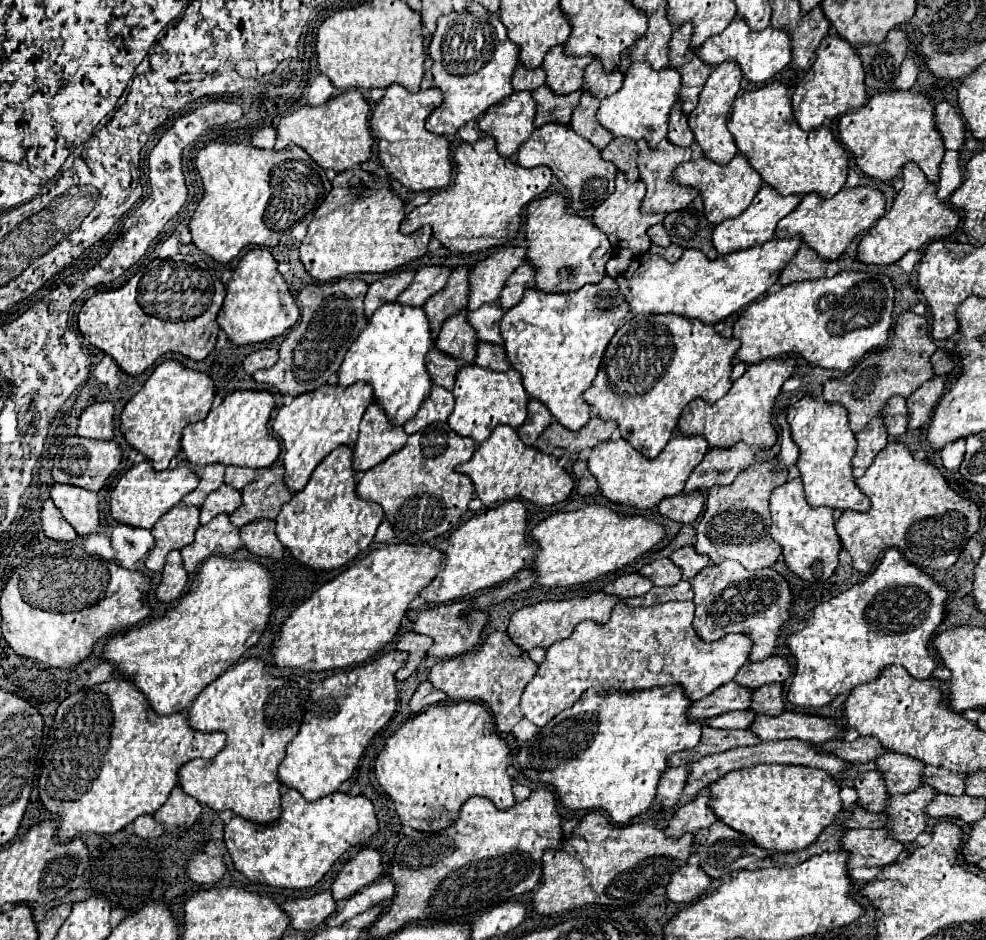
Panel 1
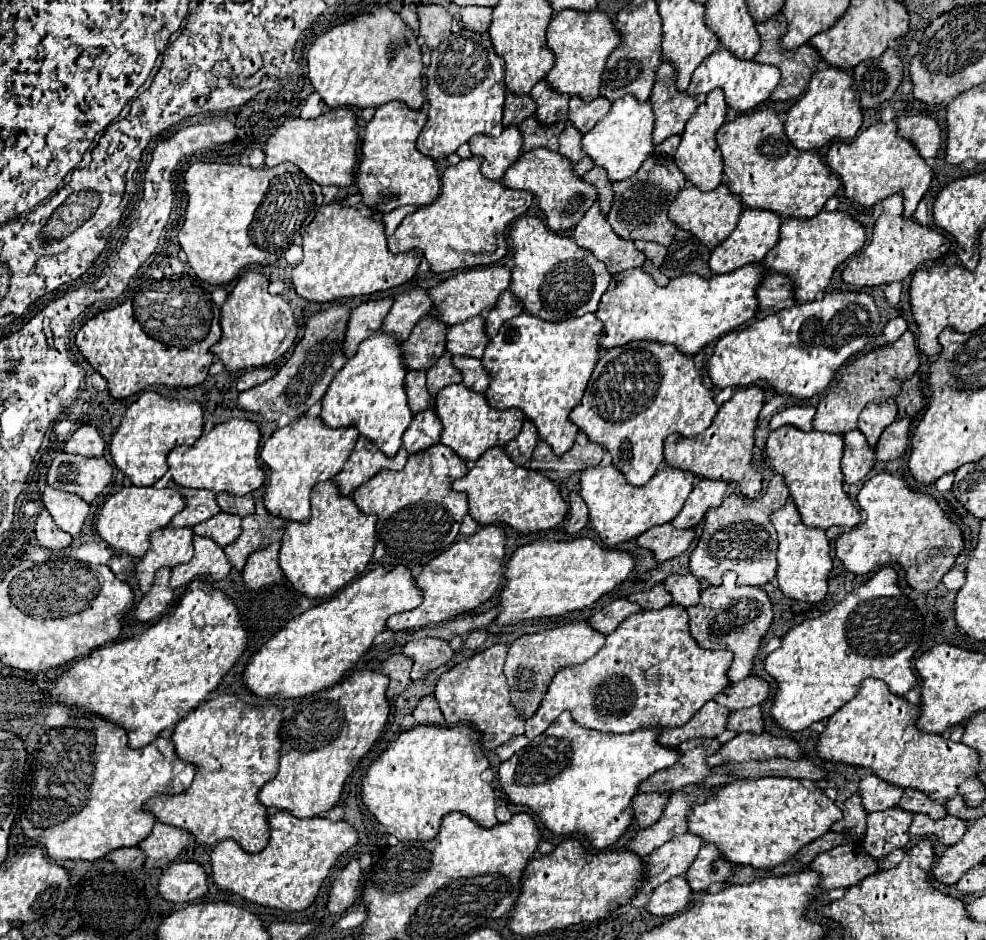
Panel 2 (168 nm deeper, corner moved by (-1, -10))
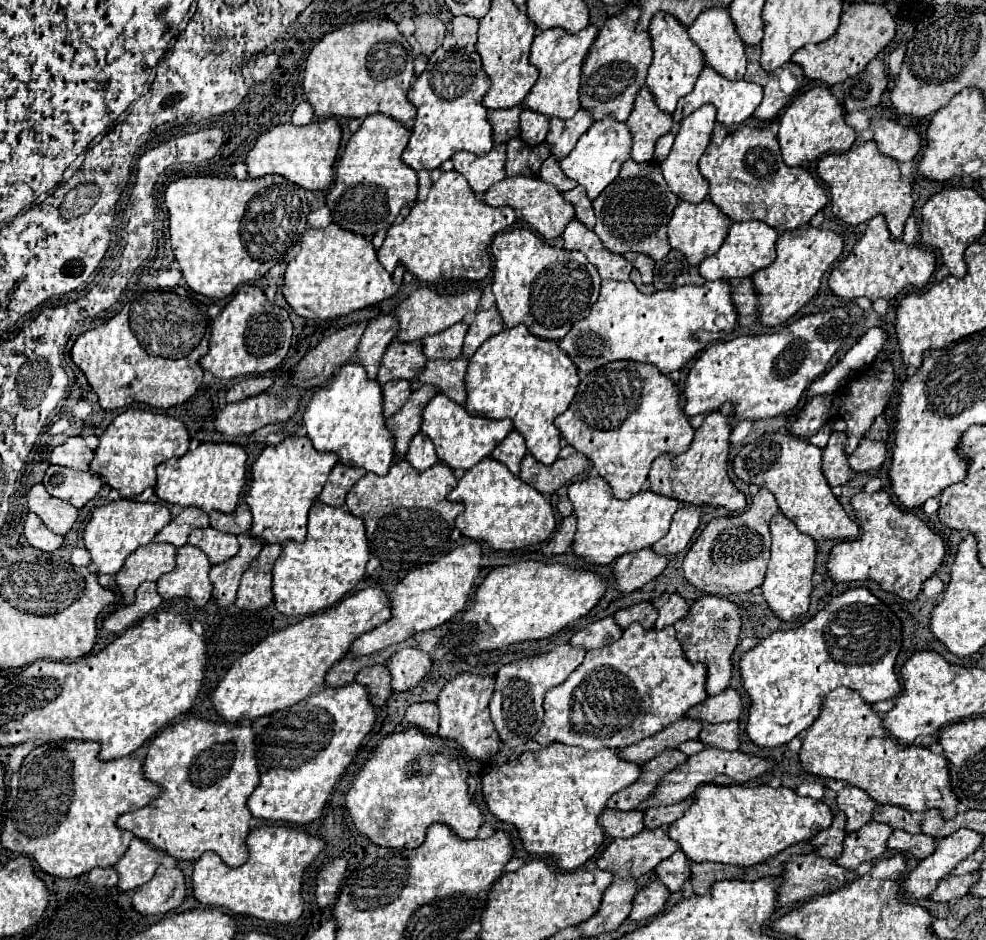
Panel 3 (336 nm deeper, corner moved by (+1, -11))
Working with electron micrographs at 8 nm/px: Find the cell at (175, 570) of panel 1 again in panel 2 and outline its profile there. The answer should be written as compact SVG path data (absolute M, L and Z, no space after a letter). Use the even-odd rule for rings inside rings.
M171 568L157 570L151 590L141 598L141 602L133 612L137 622L149 622L165 614L165 610L173 600L173 590L169 588L169 576L171 576Z

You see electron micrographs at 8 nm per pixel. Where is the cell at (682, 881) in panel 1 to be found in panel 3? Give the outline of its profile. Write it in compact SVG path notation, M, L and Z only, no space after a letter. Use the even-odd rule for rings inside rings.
M661 881L651 883L651 887L645 887L635 897L635 903L633 903L629 919L643 921L643 919L651 919L651 917L659 915L665 909L665 903L667 903L669 895L671 895L671 891Z

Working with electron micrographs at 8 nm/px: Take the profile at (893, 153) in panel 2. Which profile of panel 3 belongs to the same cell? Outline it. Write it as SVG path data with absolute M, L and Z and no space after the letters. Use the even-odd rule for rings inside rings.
M873 139L855 145L845 153L821 157L817 163L817 173L829 185L831 209L839 219L849 225L859 225L881 213L887 219L891 235L901 237L905 221L913 209L913 183L907 179L903 181L899 163L883 155Z

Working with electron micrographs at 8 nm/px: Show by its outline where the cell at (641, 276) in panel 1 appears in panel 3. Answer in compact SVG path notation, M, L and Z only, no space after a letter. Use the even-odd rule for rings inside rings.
M609 279L601 283L601 295L591 307L591 315L575 323L561 339L561 347L571 355L579 373L593 371L615 359L635 359L653 363L667 375L701 353L707 345L733 333L737 319L739 315L727 279L709 281L705 285L683 285L653 295L641 293L631 279Z

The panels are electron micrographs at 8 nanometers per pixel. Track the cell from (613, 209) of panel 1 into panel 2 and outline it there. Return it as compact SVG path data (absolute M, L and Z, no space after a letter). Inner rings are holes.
M591 206L585 212L585 216L573 228L573 240L577 246L593 252L597 260L605 262L609 274L639 268L645 262L645 254L641 254L633 242L621 240L617 234L613 234L605 214L599 212L599 206Z

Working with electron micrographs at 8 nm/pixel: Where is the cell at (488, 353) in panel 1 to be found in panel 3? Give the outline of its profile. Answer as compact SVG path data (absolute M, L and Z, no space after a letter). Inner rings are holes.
M433 359L427 363L425 371L411 381L411 389L429 383L435 385L441 393L449 395L455 403L465 405L467 389L465 389L465 375L467 375L467 359Z

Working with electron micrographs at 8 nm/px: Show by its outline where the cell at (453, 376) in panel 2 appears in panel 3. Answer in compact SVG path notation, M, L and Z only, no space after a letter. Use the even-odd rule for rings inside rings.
M423 385L423 387L419 387L411 395L411 399L403 405L403 409L387 419L387 423L391 425L393 435L397 439L397 445L395 445L397 457L401 457L401 455L407 453L411 437L421 429L423 407L429 403L429 399L433 395L437 395L437 387L435 385Z

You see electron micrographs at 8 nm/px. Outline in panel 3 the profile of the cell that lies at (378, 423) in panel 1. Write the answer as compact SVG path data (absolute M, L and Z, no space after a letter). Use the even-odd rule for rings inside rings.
M337 463L329 475L329 481L325 483L319 501L327 503L327 505L335 505L335 507L343 507L347 493L351 491L351 487L365 475L363 469L355 467L355 465L341 465Z

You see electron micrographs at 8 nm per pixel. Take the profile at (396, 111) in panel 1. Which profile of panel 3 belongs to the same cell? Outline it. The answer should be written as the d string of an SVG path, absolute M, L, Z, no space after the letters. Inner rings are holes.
M375 113L363 119L361 129L347 141L345 153L337 163L335 183L327 193L327 205L335 223L353 233L373 237L373 233L379 229L393 225L403 207L417 201L417 171L405 165L401 159L411 133L413 131L401 121L383 113Z

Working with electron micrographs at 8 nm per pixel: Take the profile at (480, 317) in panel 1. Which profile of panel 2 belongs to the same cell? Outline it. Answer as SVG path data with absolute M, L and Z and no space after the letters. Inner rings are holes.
M473 316L467 322L447 328L445 348L449 354L481 358L487 344L489 336L485 334L485 320L481 316Z

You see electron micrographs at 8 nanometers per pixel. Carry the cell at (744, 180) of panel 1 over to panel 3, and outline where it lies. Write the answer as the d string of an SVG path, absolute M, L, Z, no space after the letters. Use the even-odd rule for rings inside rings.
M705 199L699 205L689 203L689 201L679 201L679 205L675 207L673 217L669 221L669 229L667 229L669 243L673 249L683 251L691 265L699 265L705 257L719 251L719 247L723 245L723 239L727 237L731 223L733 221L711 199Z

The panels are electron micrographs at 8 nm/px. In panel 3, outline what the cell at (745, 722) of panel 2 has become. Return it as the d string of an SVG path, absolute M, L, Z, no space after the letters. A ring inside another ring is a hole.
M727 721L727 723L717 723L709 725L705 723L701 731L701 741L707 745L717 745L721 749L737 749L741 745L739 741L739 721Z

